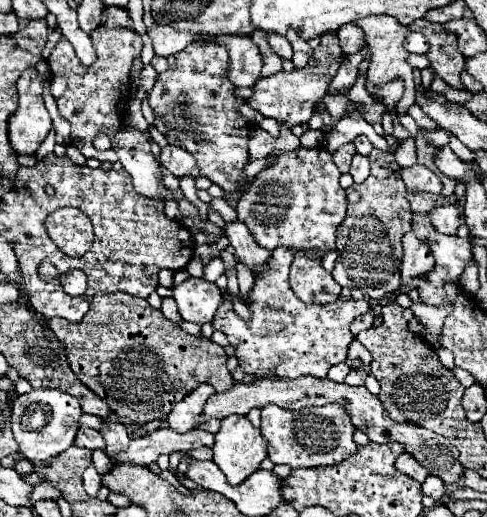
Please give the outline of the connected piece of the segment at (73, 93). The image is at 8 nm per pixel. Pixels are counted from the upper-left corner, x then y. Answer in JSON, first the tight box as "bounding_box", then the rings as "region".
{"bounding_box":[47,19,143,163],"region":[[[109,19],[92,31],[90,37],[94,48],[97,49],[97,61],[91,67],[83,67],[83,63],[75,59],[75,53],[69,41],[63,41],[63,39],[57,43],[47,63],[55,77],[63,75],[69,81],[67,91],[57,99],[57,109],[59,109],[59,115],[63,119],[69,119],[71,123],[71,137],[69,137],[71,145],[77,147],[85,157],[115,163],[117,161],[115,151],[113,149],[97,151],[93,147],[93,139],[97,133],[107,133],[111,137],[111,133],[117,133],[117,129],[121,129],[125,119],[125,103],[131,89],[130,66],[133,67],[135,57],[141,55],[143,43],[135,31],[121,27]]]}

